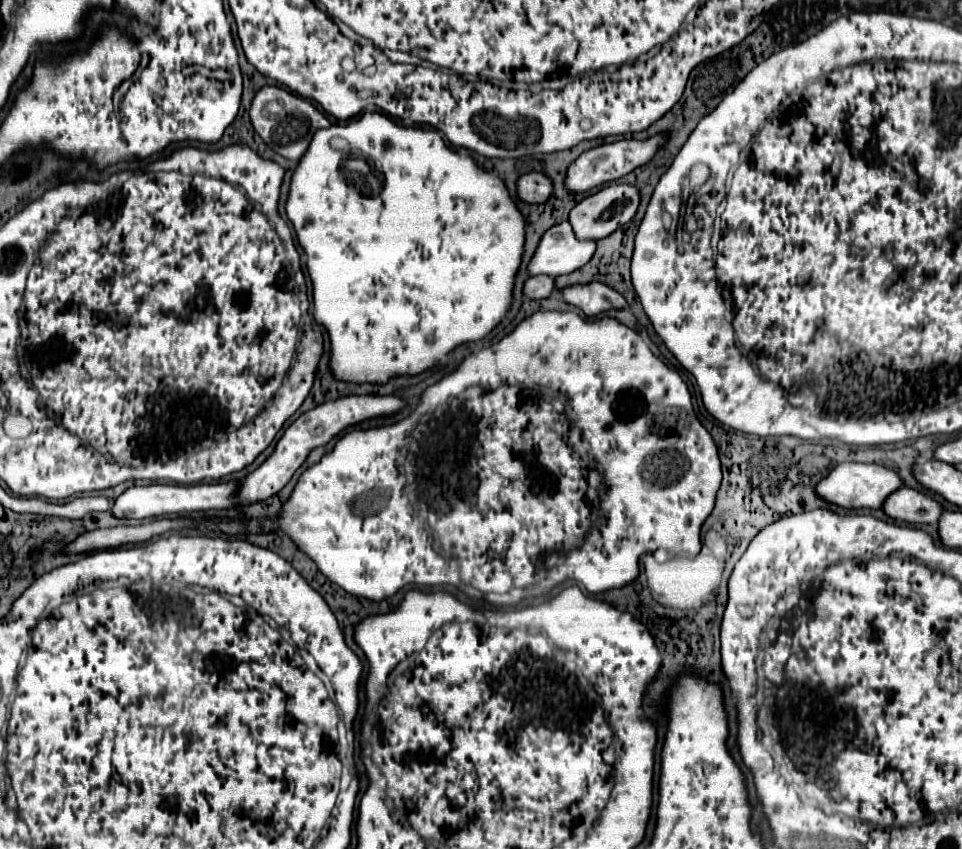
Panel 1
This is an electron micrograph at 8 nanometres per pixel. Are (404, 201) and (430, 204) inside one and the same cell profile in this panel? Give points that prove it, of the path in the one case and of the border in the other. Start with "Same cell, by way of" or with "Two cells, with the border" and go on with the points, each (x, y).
Same cell, by way of (417, 203)

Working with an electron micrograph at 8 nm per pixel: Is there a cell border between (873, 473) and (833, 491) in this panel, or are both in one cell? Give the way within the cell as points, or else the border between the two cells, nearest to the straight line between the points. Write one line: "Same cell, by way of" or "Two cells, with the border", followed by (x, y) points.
Same cell, by way of (851, 472)

